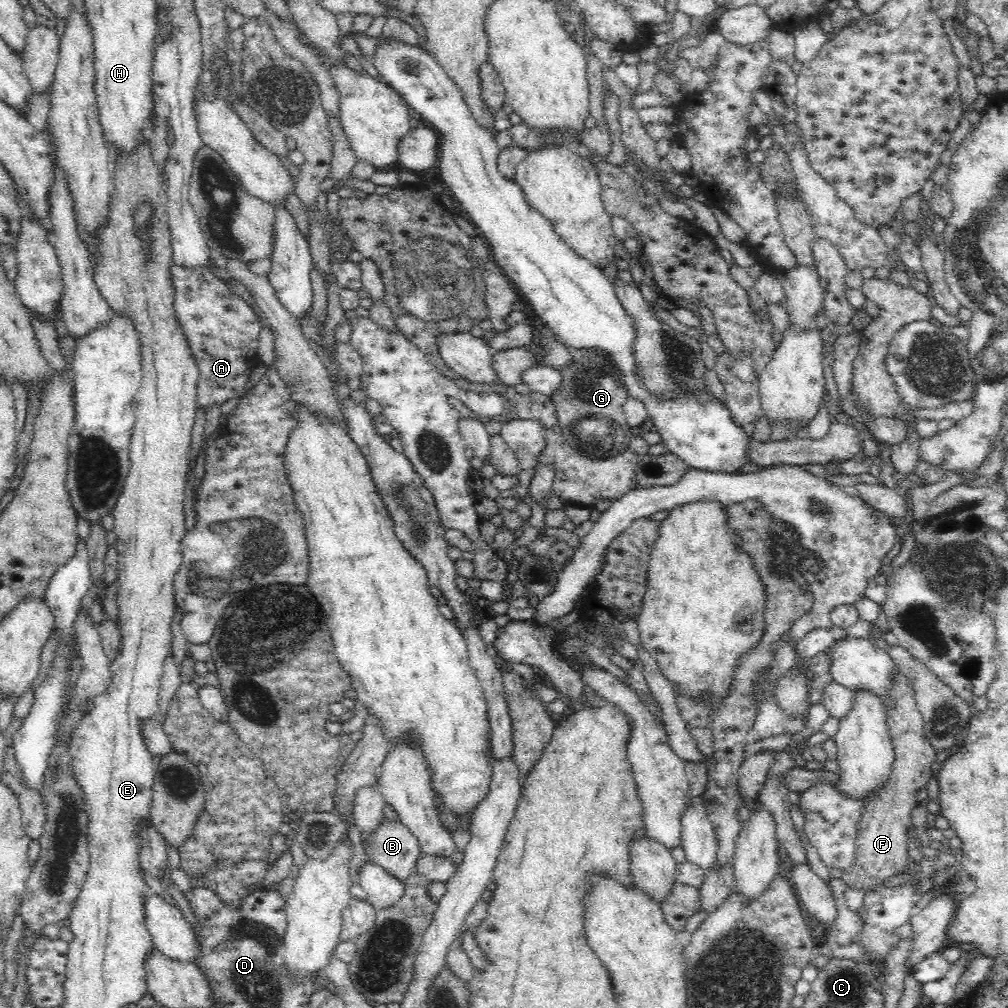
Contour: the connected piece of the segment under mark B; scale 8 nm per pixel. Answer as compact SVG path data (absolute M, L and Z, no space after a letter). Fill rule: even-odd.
M384 817L376 831L362 838L366 856L404 883L415 873L416 858L421 856L418 839L402 822Z

